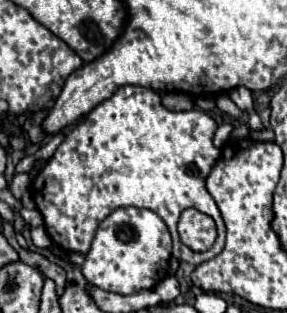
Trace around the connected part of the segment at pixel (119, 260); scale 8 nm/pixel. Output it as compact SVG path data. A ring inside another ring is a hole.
M119 208L109 214L93 238L91 250L81 266L87 282L101 290L115 294L133 294L145 288L153 288L167 276L167 264L171 258L171 236L165 222L151 210L143 208Z

